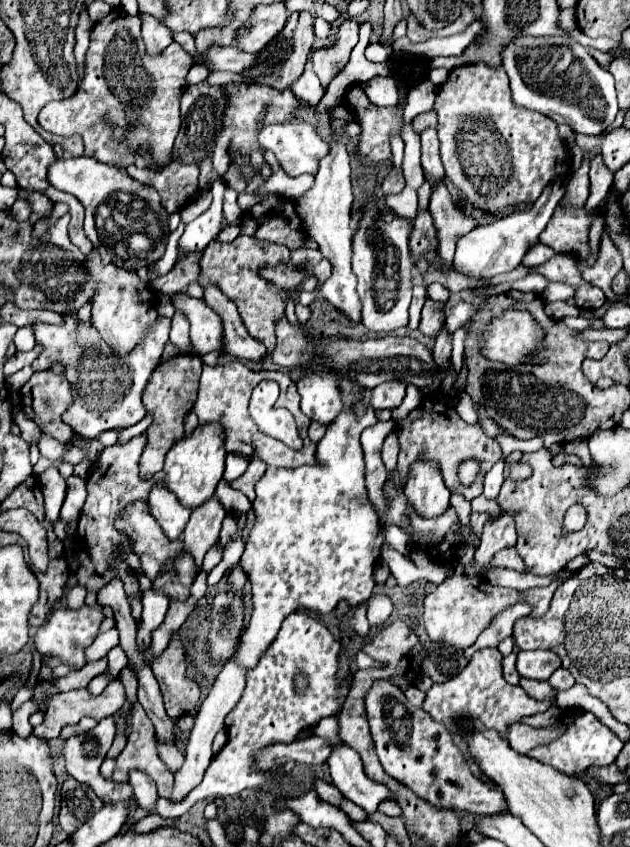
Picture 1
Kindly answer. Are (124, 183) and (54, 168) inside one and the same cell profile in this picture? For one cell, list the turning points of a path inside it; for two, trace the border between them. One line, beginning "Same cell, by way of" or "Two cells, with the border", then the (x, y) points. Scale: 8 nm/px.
Same cell, by way of (62, 176)

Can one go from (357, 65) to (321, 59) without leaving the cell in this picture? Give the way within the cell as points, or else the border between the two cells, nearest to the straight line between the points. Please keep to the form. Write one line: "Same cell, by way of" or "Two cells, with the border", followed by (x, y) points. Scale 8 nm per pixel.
Two cells, with the border (326, 89), (330, 82), (345, 69), (352, 50), (357, 44), (357, 27)

